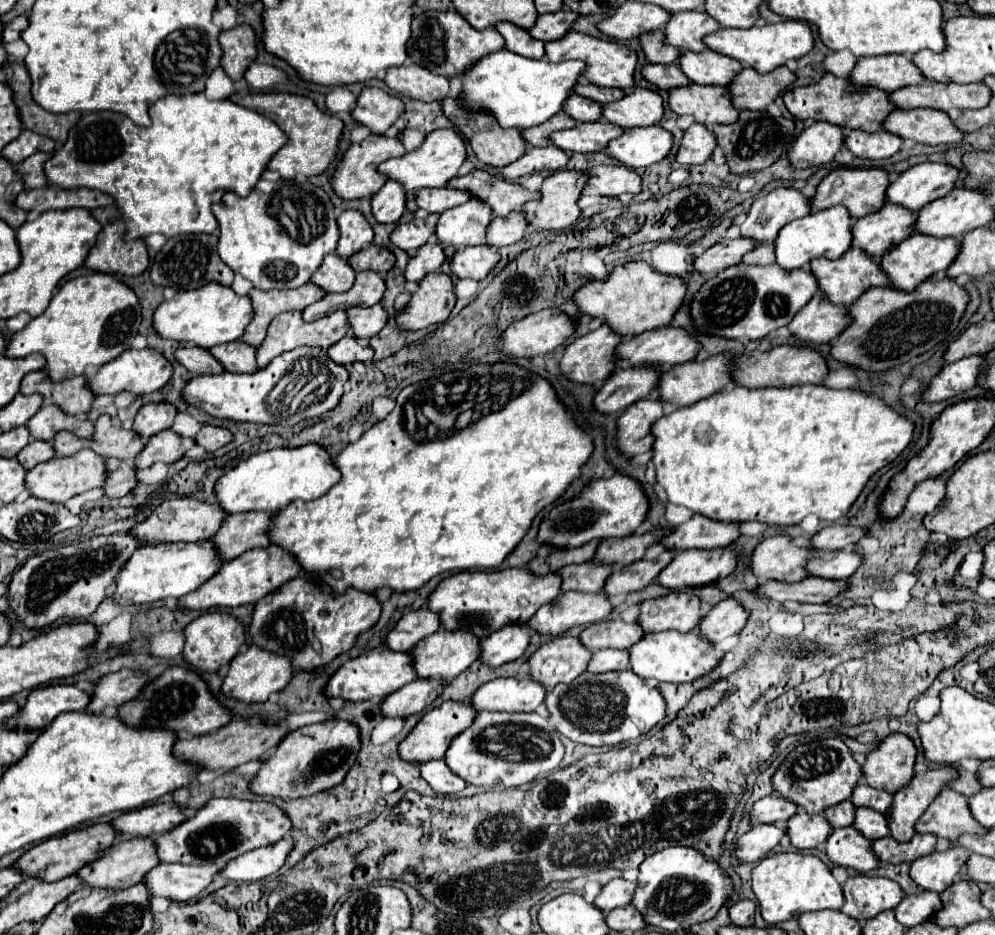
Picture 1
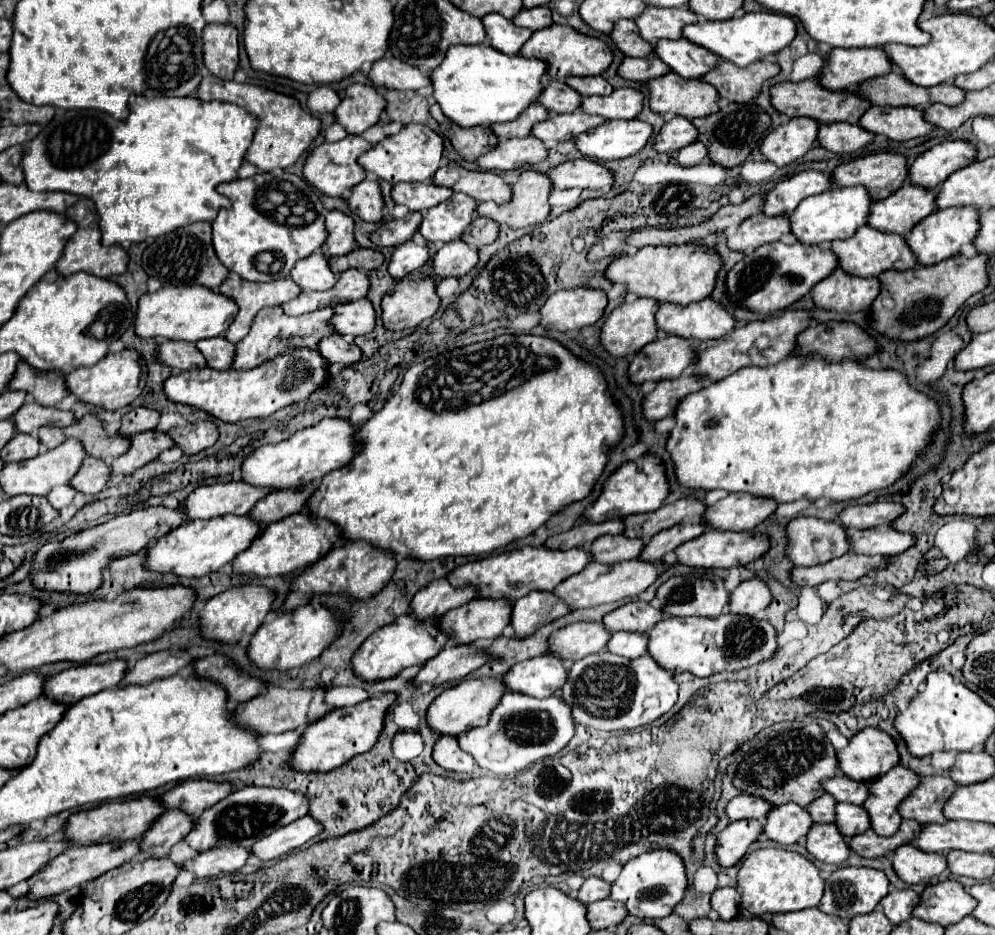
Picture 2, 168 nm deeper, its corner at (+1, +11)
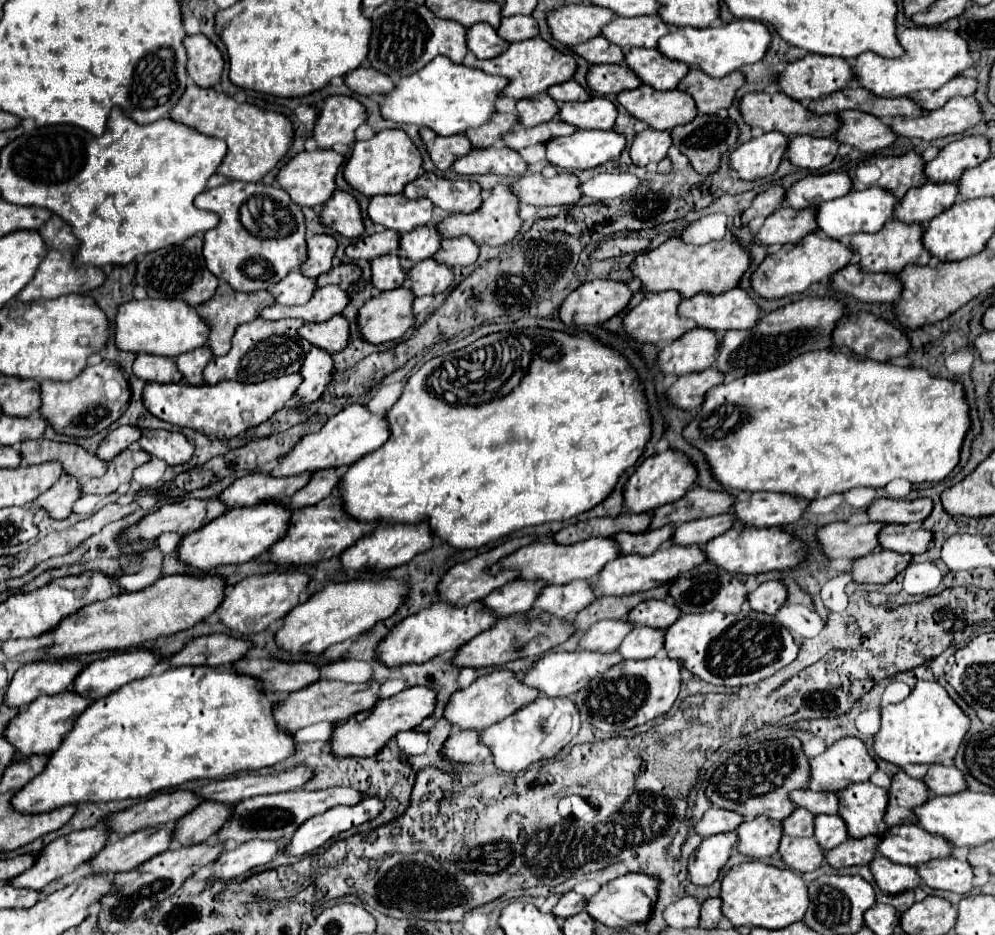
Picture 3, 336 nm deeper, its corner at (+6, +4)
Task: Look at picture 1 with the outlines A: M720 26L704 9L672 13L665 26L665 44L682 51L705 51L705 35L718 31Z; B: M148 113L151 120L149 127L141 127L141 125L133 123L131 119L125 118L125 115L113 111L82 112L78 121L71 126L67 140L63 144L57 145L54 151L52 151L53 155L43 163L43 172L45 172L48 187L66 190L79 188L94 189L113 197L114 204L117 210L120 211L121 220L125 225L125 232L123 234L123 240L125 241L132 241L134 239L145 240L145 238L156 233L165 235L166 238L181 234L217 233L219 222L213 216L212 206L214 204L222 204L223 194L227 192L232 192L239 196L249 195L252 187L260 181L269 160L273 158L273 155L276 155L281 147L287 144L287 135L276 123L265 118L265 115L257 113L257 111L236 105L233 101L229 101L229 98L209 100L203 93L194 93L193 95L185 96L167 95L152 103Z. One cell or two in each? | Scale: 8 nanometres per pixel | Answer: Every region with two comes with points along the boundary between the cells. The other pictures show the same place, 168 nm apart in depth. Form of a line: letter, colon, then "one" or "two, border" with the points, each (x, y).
A: one
B: one

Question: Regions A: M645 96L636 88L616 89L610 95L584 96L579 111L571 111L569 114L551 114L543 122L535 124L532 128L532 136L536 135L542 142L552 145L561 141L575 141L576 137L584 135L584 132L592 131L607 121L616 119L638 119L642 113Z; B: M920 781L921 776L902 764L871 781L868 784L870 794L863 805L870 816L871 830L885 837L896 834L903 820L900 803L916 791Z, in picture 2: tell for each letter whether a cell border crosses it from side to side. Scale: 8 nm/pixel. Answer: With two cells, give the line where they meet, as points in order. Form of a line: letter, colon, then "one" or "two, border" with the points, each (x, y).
A: two, border (580, 110), (601, 115), (606, 121)
B: one

